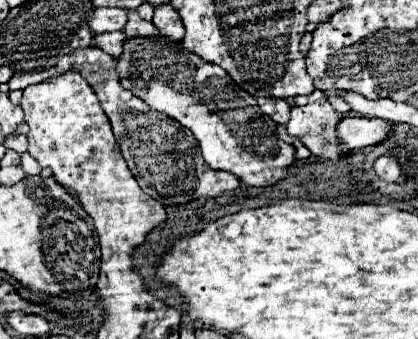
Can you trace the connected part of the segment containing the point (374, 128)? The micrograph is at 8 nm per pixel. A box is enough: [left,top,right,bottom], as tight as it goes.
[337,117,391,151]

